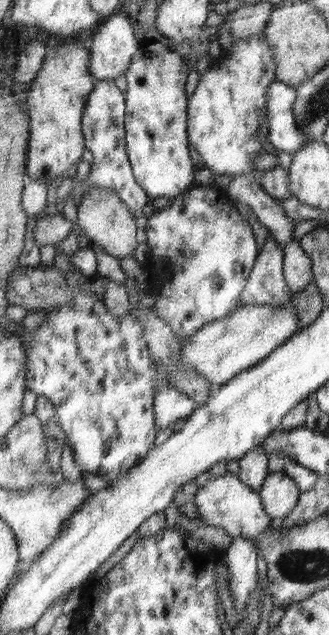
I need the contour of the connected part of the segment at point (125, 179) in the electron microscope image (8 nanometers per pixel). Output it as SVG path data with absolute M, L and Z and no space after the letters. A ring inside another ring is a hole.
M97 80L95 89L89 94L83 115L82 128L86 148L93 154L93 163L85 180L81 181L73 191L73 201L75 201L76 206L81 204L81 198L85 196L85 190L91 188L91 184L97 184L97 186L103 186L103 188L113 188L119 194L119 198L129 206L129 209L135 215L140 215L141 211L147 207L147 203L152 201L145 188L141 187L141 184L136 180L129 159L126 103L125 91L121 91L115 85L115 80Z

